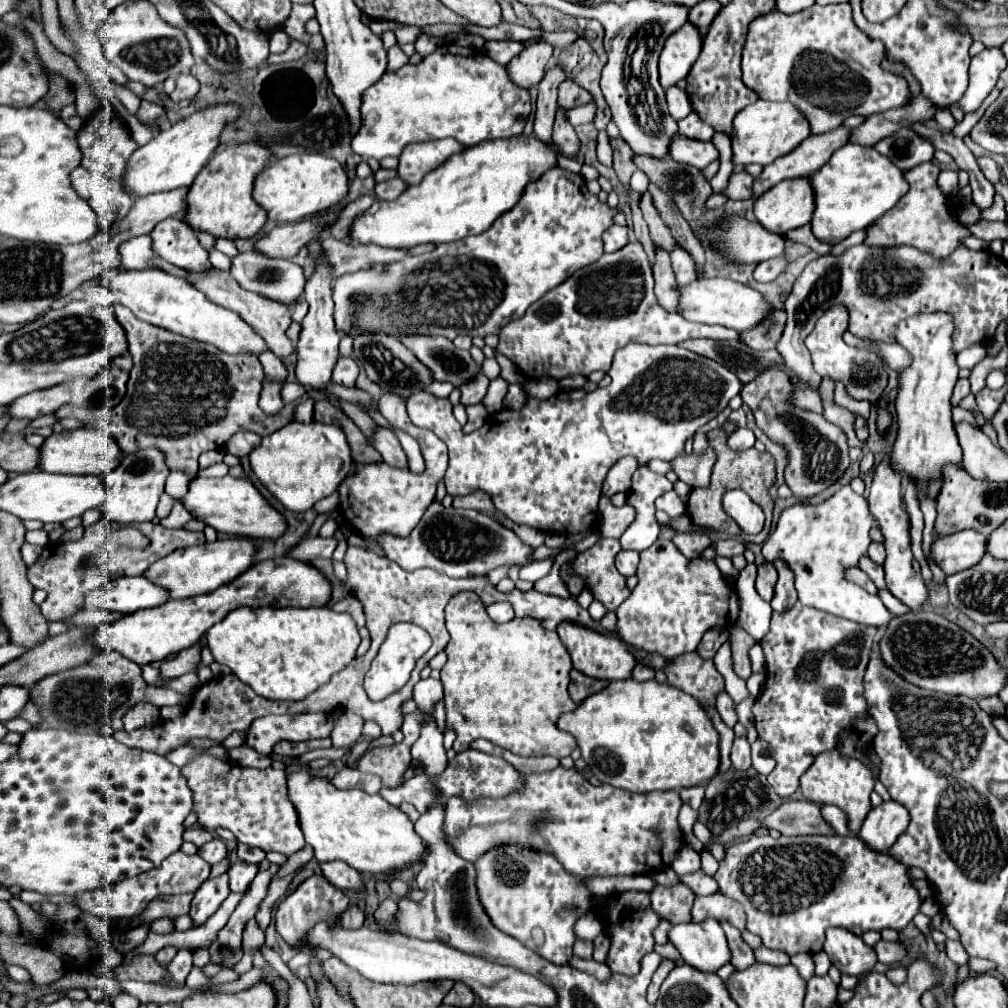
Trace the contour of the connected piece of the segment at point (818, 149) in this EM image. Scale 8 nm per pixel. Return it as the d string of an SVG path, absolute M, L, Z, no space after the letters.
M837 128L825 134L813 134L805 142L801 142L793 152L777 158L769 166L763 168L761 176L753 184L755 196L761 196L775 184L787 178L803 178L817 172L823 164L829 162L831 154L849 142L851 128Z

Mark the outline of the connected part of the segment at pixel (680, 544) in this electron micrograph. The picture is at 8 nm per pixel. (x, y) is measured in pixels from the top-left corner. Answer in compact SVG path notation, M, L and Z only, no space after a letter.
M683 532L673 536L673 544L681 550L687 558L699 558L705 548L711 546L711 538L703 532Z

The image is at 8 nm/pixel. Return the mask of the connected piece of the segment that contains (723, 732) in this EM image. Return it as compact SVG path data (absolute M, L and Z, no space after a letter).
M709 708L707 712L709 712L709 716L711 716L711 722L713 722L715 730L719 732L719 750L721 750L721 764L719 764L719 772L727 772L729 766L731 766L729 752L731 752L731 744L733 744L735 734L733 734L731 728L727 728L727 726L723 724L723 720L721 720L719 714L717 714L717 710L711 710L711 708Z

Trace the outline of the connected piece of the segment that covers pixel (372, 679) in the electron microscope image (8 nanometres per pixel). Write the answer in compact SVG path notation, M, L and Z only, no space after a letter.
M393 624L389 628L387 637L381 648L379 648L379 654L375 656L369 672L365 674L365 692L371 700L383 700L387 698L389 694L397 692L397 688L403 688L409 680L409 674L413 672L415 668L415 662L431 648L431 636L415 626L415 624Z

